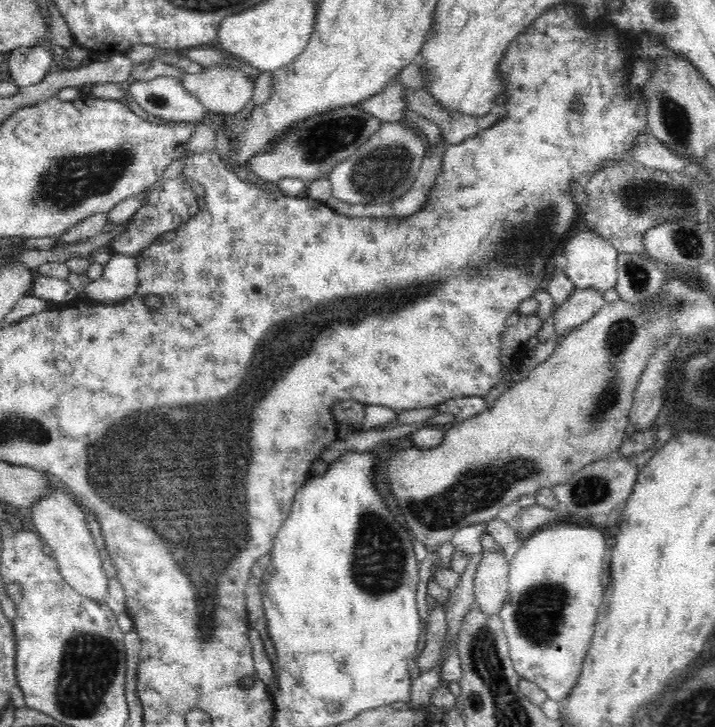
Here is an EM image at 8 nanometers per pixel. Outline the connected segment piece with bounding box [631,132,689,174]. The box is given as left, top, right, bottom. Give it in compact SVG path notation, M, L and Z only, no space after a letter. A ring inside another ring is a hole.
M650 132L637 138L631 158L641 162L648 169L662 170L670 174L683 174L686 168L689 168L689 162L682 155L670 151L662 141Z

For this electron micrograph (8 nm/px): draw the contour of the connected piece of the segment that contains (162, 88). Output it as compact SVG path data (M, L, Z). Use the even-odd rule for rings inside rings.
M161 75L148 81L136 81L129 86L129 92L134 96L134 100L140 104L142 110L164 120L194 122L194 120L200 120L206 112L206 107L185 89L178 77Z

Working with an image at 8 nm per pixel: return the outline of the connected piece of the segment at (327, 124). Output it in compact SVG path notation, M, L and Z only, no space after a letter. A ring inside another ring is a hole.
M358 105L338 106L328 112L312 114L272 138L264 150L250 158L246 170L255 177L252 181L259 179L262 185L278 186L284 178L298 178L305 184L318 182L320 178L328 178L340 162L350 158L380 125L378 118L364 113Z

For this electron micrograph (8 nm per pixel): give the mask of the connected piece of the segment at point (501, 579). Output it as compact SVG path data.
M500 546L494 552L487 551L479 565L474 578L475 606L484 615L498 615L508 600L509 591L509 566L506 565L506 558Z

